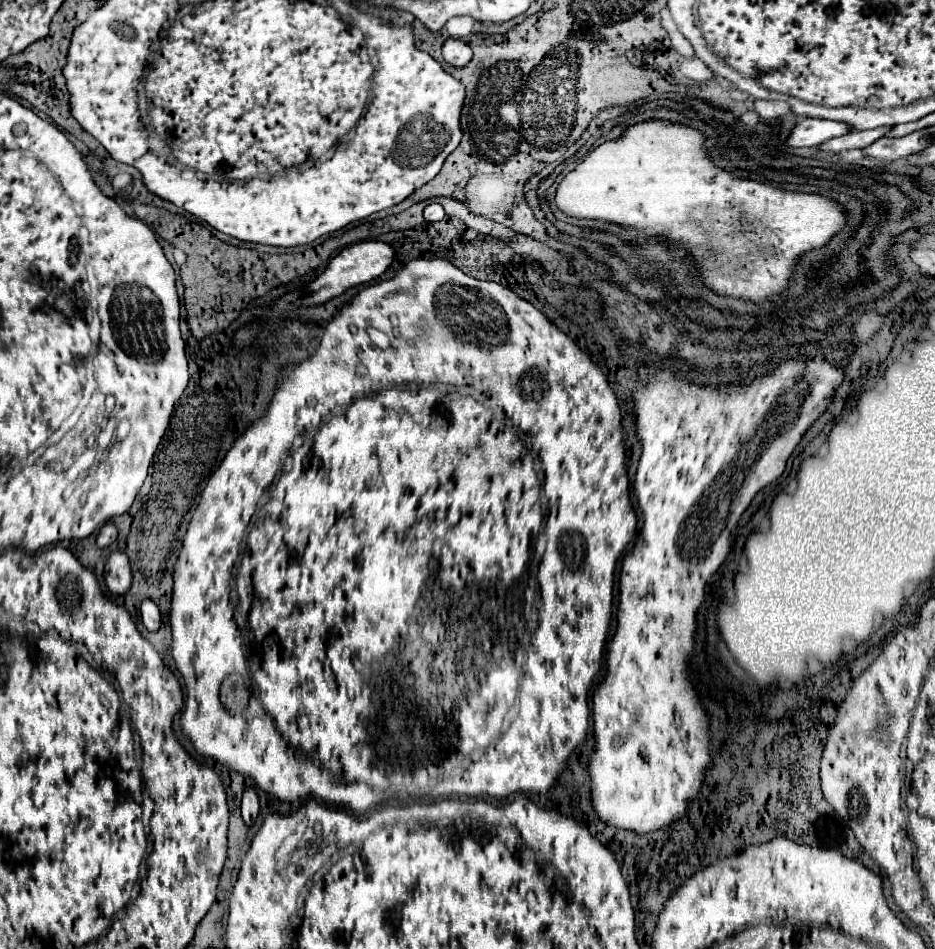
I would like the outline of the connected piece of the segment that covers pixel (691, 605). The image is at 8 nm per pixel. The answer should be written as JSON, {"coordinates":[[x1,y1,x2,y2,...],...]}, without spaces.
{"coordinates":[[820,359,814,361,790,361,782,363,772,375,766,375,764,379,756,379,754,383,746,387,726,387,726,389,702,389,688,385,688,379,678,381,672,371,640,371,642,387,636,391,636,435,642,443,642,457,634,481,634,491,638,495,640,509,644,513,644,527,640,531,640,541,636,541,634,551,626,555,622,573,620,573,620,609,618,609,618,629,616,635,608,647,608,673,604,681,594,689,592,705,594,705,594,735,596,735,596,747,590,755,590,777,592,777,592,803,598,813,598,817,606,823,612,823,620,829,632,829,636,833,648,833,662,825,672,823,684,813,686,799,694,797,702,785,704,769,710,763,710,751,708,751,708,717,702,711,696,693,692,689,692,677,686,673,686,661,688,655,694,649,694,629,696,629,696,607,700,607,704,599,704,587,712,573,720,567,720,563,726,559,730,551,730,533,736,527,740,515,750,505,754,495,766,487,768,483,774,483,784,467,786,459,792,455,794,447,798,445,804,431,820,417,820,413,826,409,828,397,834,393,838,383,842,381,842,371,834,369,830,363,824,363]]}

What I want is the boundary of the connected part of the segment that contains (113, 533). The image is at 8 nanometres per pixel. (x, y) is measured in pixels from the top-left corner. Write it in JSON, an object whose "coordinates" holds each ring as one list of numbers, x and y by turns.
{"coordinates":[[104,523,102,525,102,529,100,529,100,533,98,533,98,547,100,549,104,549,104,547,108,547,108,545,112,545,114,541,116,541,116,537,118,537,118,529,116,529,116,525,112,525,112,523]]}

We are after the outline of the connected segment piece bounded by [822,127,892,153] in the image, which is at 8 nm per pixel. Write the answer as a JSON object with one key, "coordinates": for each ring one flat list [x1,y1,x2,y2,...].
{"coordinates":[[878,127,878,129,868,129,868,131,850,131,850,135,842,135,838,139,830,139,822,145,822,151,830,153,842,153,848,149,864,149,872,145,874,141,882,139,888,135,892,127]]}

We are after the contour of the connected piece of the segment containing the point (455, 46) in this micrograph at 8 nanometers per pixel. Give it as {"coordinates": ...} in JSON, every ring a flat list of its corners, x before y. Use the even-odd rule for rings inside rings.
{"coordinates":[[448,39,442,47,442,57,452,67,466,67,472,59,470,47,460,39]]}

